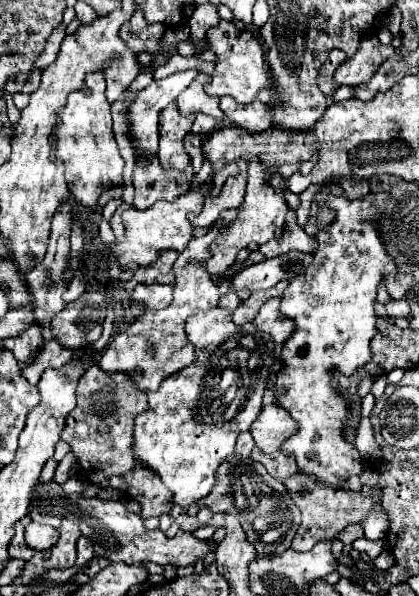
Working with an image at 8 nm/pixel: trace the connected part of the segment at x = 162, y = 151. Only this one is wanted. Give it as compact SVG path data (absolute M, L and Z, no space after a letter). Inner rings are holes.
M171 103L161 111L161 127L159 127L159 161L167 169L179 169L183 171L191 157L183 149L183 139L191 131L193 117L181 115L177 105Z

